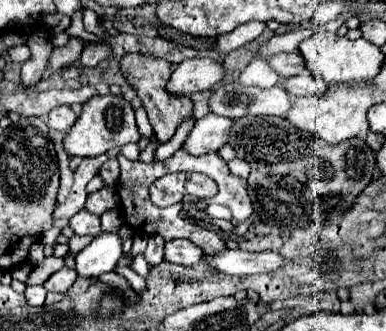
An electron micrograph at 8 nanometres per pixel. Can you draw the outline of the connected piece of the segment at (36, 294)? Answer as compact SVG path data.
M43 285L27 287L27 289L25 289L25 297L27 297L27 303L29 303L31 307L41 307L41 305L45 303L45 295L47 295L47 291L45 291Z

